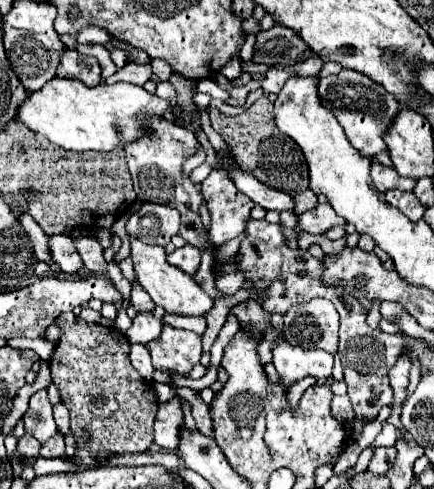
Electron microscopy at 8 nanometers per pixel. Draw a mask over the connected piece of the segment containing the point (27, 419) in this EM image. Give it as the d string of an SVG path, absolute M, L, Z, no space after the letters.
M40 389L30 397L30 407L22 415L26 433L36 437L40 443L48 441L54 433L58 433L52 417L52 405L48 401L48 389Z

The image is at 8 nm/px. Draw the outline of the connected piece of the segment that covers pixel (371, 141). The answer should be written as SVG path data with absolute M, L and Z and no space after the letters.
M342 69L338 75L320 79L318 95L320 95L322 107L326 107L334 113L334 117L344 127L348 141L358 149L358 153L362 153L362 157L374 157L382 151L388 151L386 143L384 143L384 135L388 133L398 111L404 107L402 101L398 101L394 95L386 93L386 89L382 89L382 85L372 81L364 73L358 73L352 69Z

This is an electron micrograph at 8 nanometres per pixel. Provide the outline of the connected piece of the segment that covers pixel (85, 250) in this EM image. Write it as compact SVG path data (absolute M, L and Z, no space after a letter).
M72 237L82 261L84 261L84 267L88 271L94 271L94 273L104 273L106 271L106 261L102 257L102 245L98 243L98 239L94 237Z

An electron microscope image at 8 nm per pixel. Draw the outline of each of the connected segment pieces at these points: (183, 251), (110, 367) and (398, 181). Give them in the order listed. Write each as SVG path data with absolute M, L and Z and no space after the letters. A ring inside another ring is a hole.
M186 243L184 247L168 253L168 263L182 269L188 275L194 275L198 271L198 265L200 265L200 249Z
M76 319L74 323L64 323L64 321L56 321L56 323L60 325L60 339L58 339L56 349L54 349L52 357L50 357L50 371L52 371L52 383L58 387L62 403L70 411L70 429L76 435L76 447L88 445L88 447L92 447L96 451L108 449L108 451L114 451L114 453L144 453L144 451L148 451L150 445L152 445L152 437L154 437L152 425L154 425L154 417L156 417L156 411L158 411L158 399L156 399L154 387L148 381L144 381L140 377L140 373L130 365L130 359L128 359L130 343L128 343L128 339L118 329L114 329L114 327L104 327L104 325L98 325L98 323L86 323L84 319ZM84 433L88 433L90 439L84 439Z
M372 163L372 181L380 193L386 193L388 189L414 189L416 181L406 179L398 175L394 167L384 167L380 163Z

